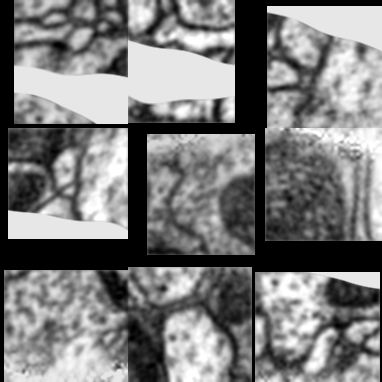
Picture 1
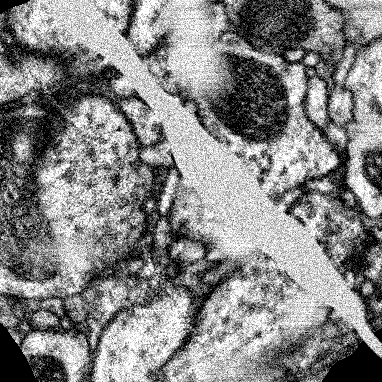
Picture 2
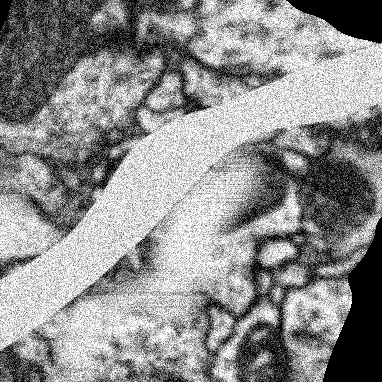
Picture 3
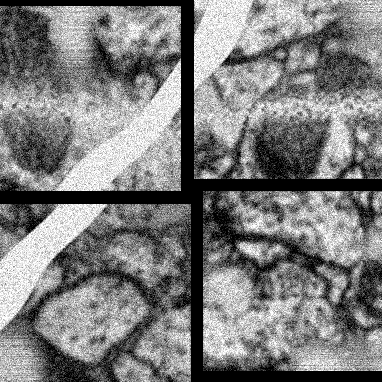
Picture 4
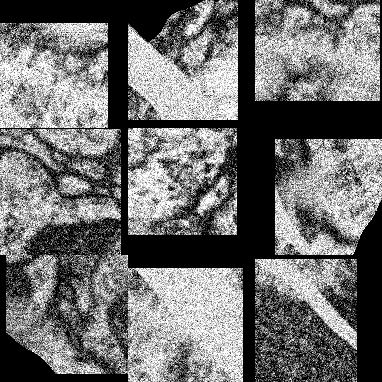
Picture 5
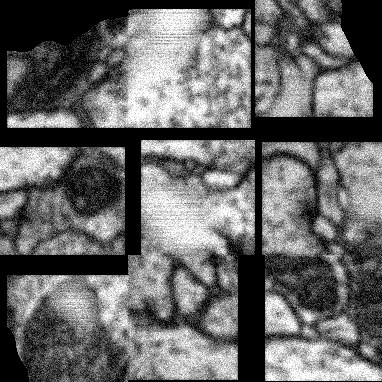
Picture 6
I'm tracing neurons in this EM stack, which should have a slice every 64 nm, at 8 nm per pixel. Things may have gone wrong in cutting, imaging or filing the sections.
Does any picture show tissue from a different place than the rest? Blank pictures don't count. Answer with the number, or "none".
none

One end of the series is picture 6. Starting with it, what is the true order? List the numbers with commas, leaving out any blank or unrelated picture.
6, 1, 5, 4, 3, 2

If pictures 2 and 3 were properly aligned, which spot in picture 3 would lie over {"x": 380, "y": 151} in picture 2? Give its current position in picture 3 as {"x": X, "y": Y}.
{"x": 271, "y": 345}

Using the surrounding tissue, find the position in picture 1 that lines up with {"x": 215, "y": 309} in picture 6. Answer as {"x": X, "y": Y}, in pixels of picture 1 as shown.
{"x": 295, "y": 53}

